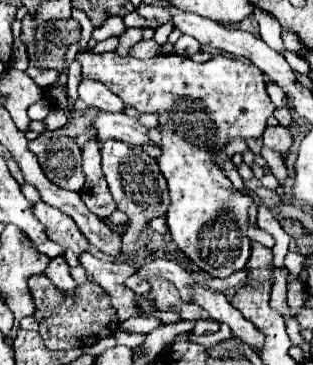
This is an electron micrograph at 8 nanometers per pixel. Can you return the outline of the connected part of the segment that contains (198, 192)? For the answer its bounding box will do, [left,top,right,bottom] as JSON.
[76,51,274,277]

